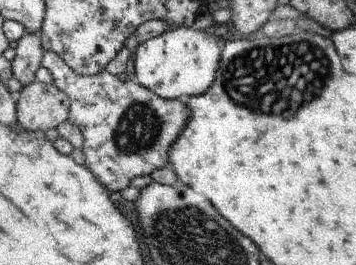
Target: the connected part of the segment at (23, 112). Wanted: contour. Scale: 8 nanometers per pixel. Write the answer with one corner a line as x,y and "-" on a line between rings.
35,79
18,93
17,120
24,129
48,132
69,119
72,102
58,86

